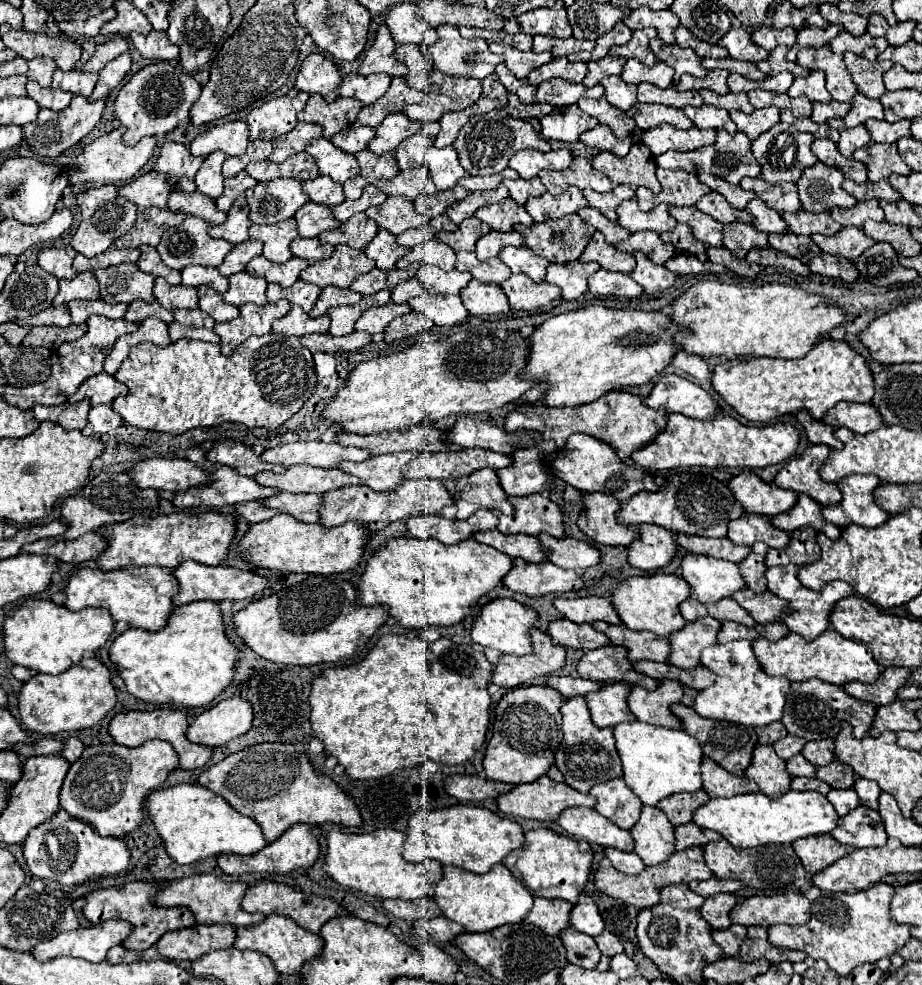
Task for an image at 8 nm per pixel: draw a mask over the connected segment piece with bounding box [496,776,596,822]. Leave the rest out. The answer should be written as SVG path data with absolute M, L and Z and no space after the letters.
M542 776L536 782L518 784L512 792L502 794L496 802L498 802L498 808L504 814L522 816L522 818L534 818L534 820L542 820L542 822L552 822L552 820L558 820L558 816L562 814L562 810L566 810L570 806L588 806L588 808L594 808L596 798L592 794L580 794L574 788L570 788L568 784L558 784L558 782L550 780L548 776Z

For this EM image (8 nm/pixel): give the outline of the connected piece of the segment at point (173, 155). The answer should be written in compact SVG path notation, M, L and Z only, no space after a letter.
M166 142L160 148L160 156L154 162L154 172L160 172L166 176L166 182L172 190L184 190L184 192L196 192L194 176L198 168L202 166L204 158L192 156L184 144L172 144Z

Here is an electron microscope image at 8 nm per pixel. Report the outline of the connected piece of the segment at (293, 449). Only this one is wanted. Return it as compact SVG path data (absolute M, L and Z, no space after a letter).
M294 442L286 446L276 446L272 450L266 450L262 458L266 462L282 464L282 466L296 466L296 464L308 464L308 466L320 466L320 468L338 468L340 462L352 460L362 462L368 460L372 454L364 448L354 446L340 446L338 442Z

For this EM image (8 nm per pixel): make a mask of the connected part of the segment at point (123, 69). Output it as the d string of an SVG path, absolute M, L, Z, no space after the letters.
M124 52L122 56L118 56L116 60L112 60L110 64L104 66L90 100L106 98L122 82L122 78L128 74L128 70L130 70L130 54Z

